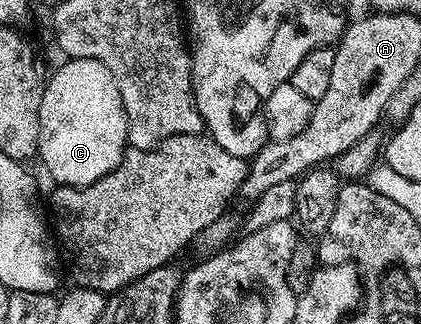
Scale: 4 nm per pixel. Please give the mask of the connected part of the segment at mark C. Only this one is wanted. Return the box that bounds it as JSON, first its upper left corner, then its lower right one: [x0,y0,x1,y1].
[37,59,127,187]

